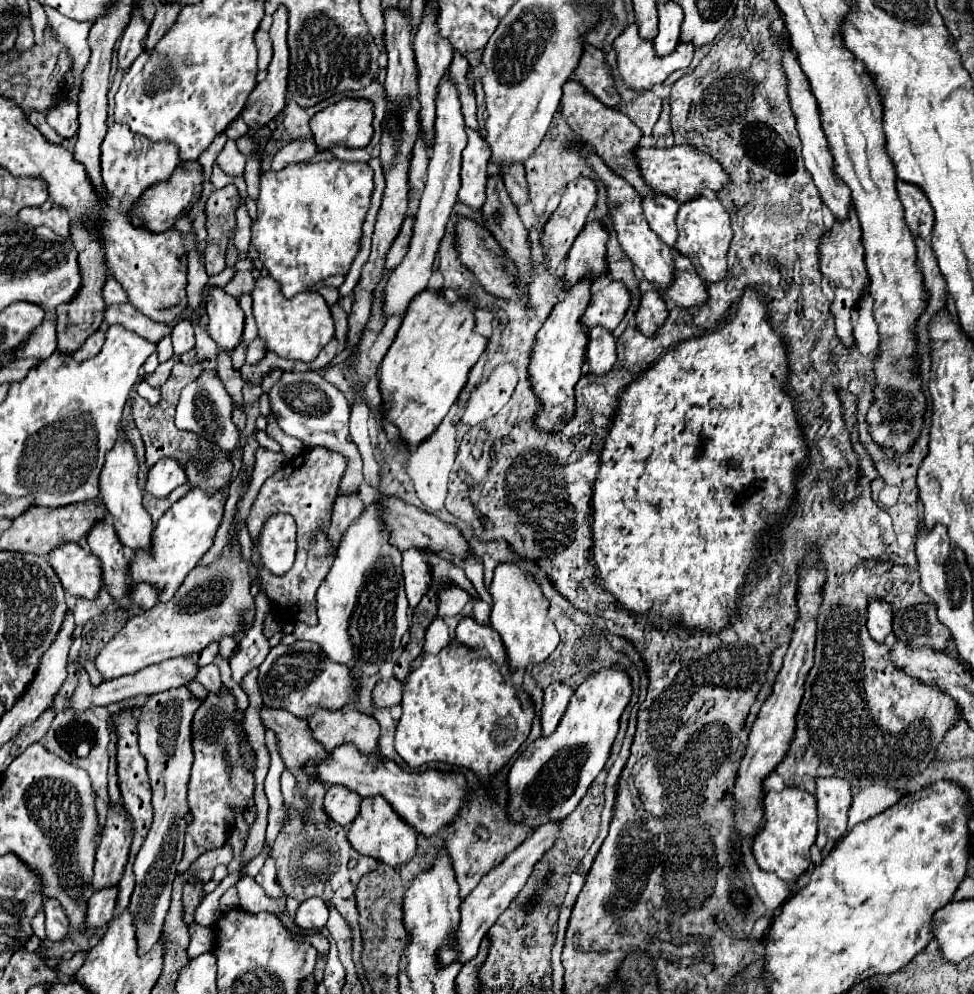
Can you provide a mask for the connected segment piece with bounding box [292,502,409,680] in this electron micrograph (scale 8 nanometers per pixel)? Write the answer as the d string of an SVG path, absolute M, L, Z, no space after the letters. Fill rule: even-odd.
M371 502L369 506L365 506L365 510L361 512L361 518L357 518L357 522L353 522L353 526L349 526L349 530L345 532L345 538L341 538L341 546L337 548L335 562L327 578L321 582L317 590L317 616L319 616L317 626L297 622L292 634L295 634L299 640L317 642L333 662L347 664L351 672L357 674L359 680L363 680L365 676L377 674L381 664L385 660L391 660L395 638L399 646L401 636L409 630L401 552L389 542L389 534L385 534L385 530L381 530L381 522L377 522L377 502Z

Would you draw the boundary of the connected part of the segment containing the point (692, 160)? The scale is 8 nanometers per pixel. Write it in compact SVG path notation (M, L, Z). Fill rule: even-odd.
M689 144L673 146L673 148L639 148L637 160L639 160L641 176L655 192L661 192L681 204L699 198L707 188L719 192L727 184L731 184L729 174L721 168L719 162L715 162L713 156L709 156L709 152L701 152Z

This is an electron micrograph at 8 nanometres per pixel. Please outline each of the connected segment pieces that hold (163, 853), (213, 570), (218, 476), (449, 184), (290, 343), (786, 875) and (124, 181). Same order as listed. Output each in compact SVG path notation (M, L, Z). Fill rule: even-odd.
M185 686L165 690L147 698L137 722L139 750L147 760L147 776L153 792L153 824L133 864L135 890L129 904L137 926L137 942L141 954L149 952L161 938L163 920L171 902L171 884L177 876L177 864L183 856L183 834L187 826L185 816L189 812L187 786L193 764L191 720L197 706L199 700L195 700Z
M237 516L231 524L231 540L221 552L219 560L211 566L197 566L181 584L177 594L169 602L159 602L151 610L133 616L127 626L115 634L115 638L95 658L95 668L105 680L135 674L151 664L189 656L201 652L211 642L221 642L223 636L237 634L239 622L245 622L245 630L255 620L255 598L249 594L251 576L249 566L241 556L241 544L237 540Z
M177 362L171 370L171 376L169 380L161 386L161 402L159 404L149 404L145 402L145 398L141 396L133 396L133 402L131 402L131 416L133 416L133 422L135 426L139 428L141 432L141 438L143 438L143 444L145 444L145 458L147 458L147 466L151 468L159 458L177 458L179 464L185 468L187 472L187 478L191 480L191 484L195 488L207 488L207 490L227 490L227 484L229 484L229 478L231 478L231 472L233 472L233 464L231 464L231 458L227 454L223 454L213 442L209 442L207 446L207 440L193 434L193 432L183 432L183 430L177 430L175 424L173 424L173 414L175 414L175 406L179 402L179 392L183 386L187 386L189 382L193 382L197 376L201 374L201 368L199 364L195 366L187 366L183 362Z
M445 76L443 82L439 84L439 94L437 94L437 122L435 122L435 140L431 148L431 158L429 158L429 170L427 170L427 182L425 190L421 194L421 206L415 216L415 228L413 228L413 238L409 252L405 254L403 262L391 272L391 278L385 288L385 316L393 314L403 314L409 302L427 288L427 282L433 274L433 260L439 248L439 242L445 234L449 216L453 212L453 206L457 202L457 190L461 186L459 180L459 170L461 170L461 152L467 146L467 134L465 134L465 124L463 124L463 114L461 114L461 102L455 84Z
M261 276L253 290L253 314L259 336L267 340L267 350L281 358L313 362L321 348L335 336L333 318L327 302L319 292L301 292L293 298L281 294L281 286L271 276Z
M791 786L781 792L767 792L765 796L765 828L753 840L753 856L761 870L777 874L789 882L799 878L809 866L809 850L817 838L817 802L815 796L803 788Z
M109 124L107 136L101 144L101 174L109 196L125 210L131 210L135 200L155 182L165 182L179 166L179 150L171 142L153 142L129 130L129 126Z

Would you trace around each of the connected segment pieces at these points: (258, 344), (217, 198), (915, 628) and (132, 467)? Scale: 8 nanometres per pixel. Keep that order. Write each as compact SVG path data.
M253 338L247 346L247 364L257 364L265 358L265 342L261 342L261 338Z
M233 184L213 190L207 200L207 248L205 248L205 268L207 274L219 274L225 266L225 250L229 242L229 232L235 230L235 208L239 206L239 194Z
M933 604L901 608L893 620L893 634L911 646L929 646L939 652L951 642L951 630L939 622Z
M121 428L117 444L113 446L113 450L107 454L105 466L101 470L101 478L99 478L99 488L101 488L101 498L103 504L107 506L109 514L111 514L111 522L115 526L115 532L119 536L119 540L129 546L131 550L149 550L151 546L151 534L153 534L153 522L151 516L143 510L141 504L141 488L137 482L137 460L135 460L135 450L131 442L125 442L125 428Z

